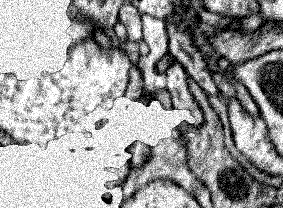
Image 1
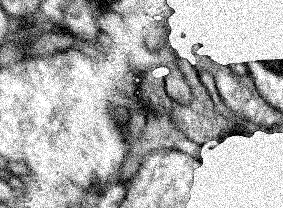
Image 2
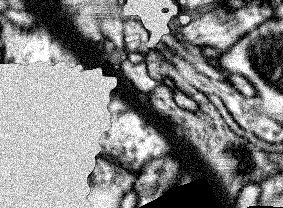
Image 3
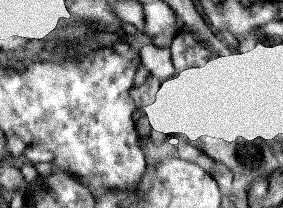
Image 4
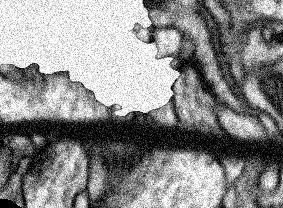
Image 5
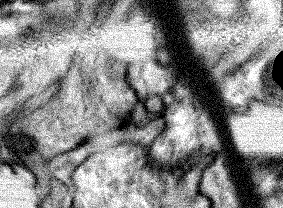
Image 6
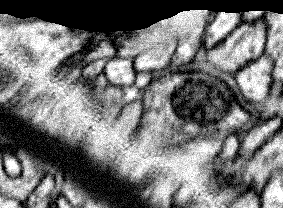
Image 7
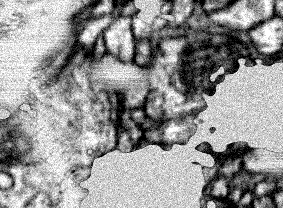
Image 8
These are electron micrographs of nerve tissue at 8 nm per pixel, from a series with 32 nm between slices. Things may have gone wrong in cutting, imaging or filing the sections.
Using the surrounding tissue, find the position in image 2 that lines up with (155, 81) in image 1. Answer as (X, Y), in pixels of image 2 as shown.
(146, 61)

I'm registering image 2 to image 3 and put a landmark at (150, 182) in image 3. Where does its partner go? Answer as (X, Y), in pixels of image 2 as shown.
(92, 202)

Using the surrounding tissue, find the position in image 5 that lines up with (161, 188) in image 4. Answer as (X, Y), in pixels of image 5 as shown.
(161, 168)

